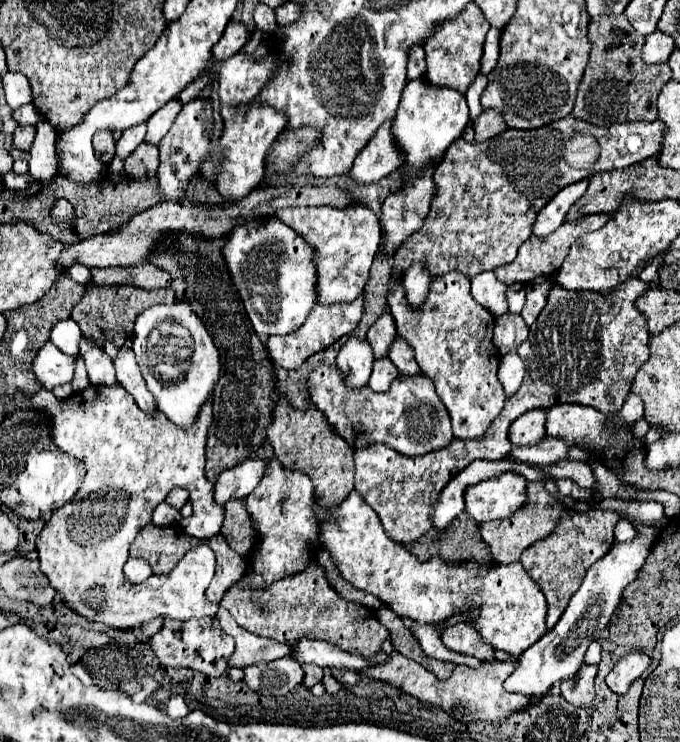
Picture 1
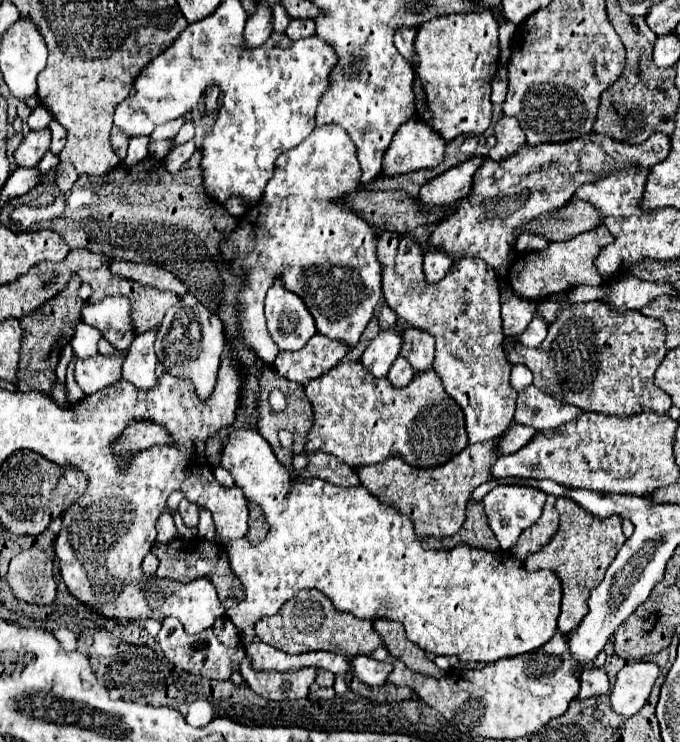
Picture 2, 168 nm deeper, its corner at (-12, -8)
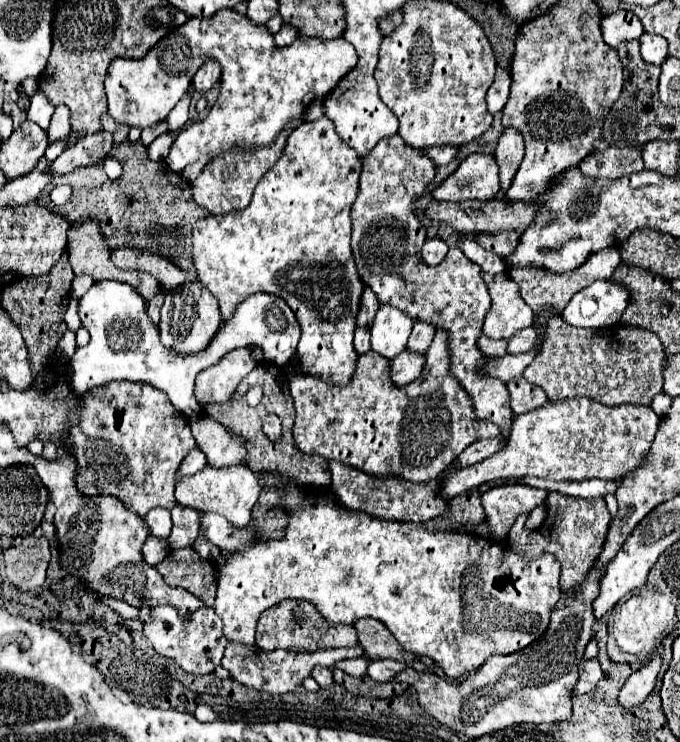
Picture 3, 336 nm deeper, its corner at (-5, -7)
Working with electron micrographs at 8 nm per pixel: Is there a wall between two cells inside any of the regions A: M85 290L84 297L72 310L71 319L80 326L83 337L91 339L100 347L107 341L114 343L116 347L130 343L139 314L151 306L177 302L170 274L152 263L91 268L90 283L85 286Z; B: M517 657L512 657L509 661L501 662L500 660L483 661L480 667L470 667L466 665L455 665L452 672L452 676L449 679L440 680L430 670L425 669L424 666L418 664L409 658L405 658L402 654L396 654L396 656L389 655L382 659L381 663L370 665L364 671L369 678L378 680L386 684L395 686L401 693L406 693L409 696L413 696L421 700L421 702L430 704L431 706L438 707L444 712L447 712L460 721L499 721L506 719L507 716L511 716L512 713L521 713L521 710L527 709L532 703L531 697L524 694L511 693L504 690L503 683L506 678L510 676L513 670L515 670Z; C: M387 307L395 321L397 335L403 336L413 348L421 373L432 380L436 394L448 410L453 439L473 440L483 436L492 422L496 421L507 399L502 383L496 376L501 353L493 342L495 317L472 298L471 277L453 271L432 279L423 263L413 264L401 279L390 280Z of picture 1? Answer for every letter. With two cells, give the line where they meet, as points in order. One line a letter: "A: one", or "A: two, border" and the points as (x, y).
A: two, border (90, 283), (94, 285), (129, 284), (145, 289), (171, 286)
B: one
C: two, border (401, 279), (405, 301), (412, 310), (417, 310), (424, 301), (432, 279)

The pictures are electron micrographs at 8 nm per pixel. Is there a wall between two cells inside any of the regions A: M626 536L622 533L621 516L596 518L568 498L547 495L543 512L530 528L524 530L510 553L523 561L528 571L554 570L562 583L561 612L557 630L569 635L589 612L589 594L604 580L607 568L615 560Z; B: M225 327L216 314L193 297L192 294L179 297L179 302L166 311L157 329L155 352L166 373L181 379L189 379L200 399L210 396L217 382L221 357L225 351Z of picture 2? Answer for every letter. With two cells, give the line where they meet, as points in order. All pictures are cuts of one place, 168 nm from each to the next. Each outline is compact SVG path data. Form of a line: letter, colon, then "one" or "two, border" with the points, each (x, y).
A: two, border (557, 499), (554, 503), (558, 514), (556, 531), (543, 545), (522, 560)
B: one

